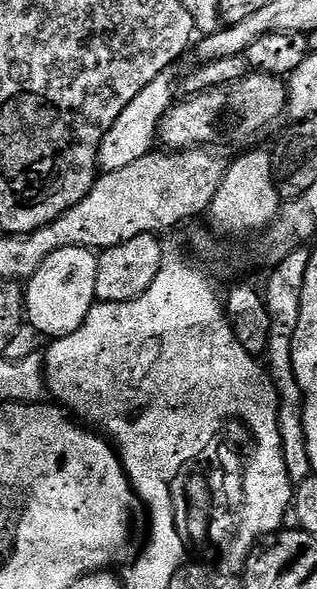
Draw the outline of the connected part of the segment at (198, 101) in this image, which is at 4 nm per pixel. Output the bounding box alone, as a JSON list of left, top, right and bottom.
[159,71,286,149]

